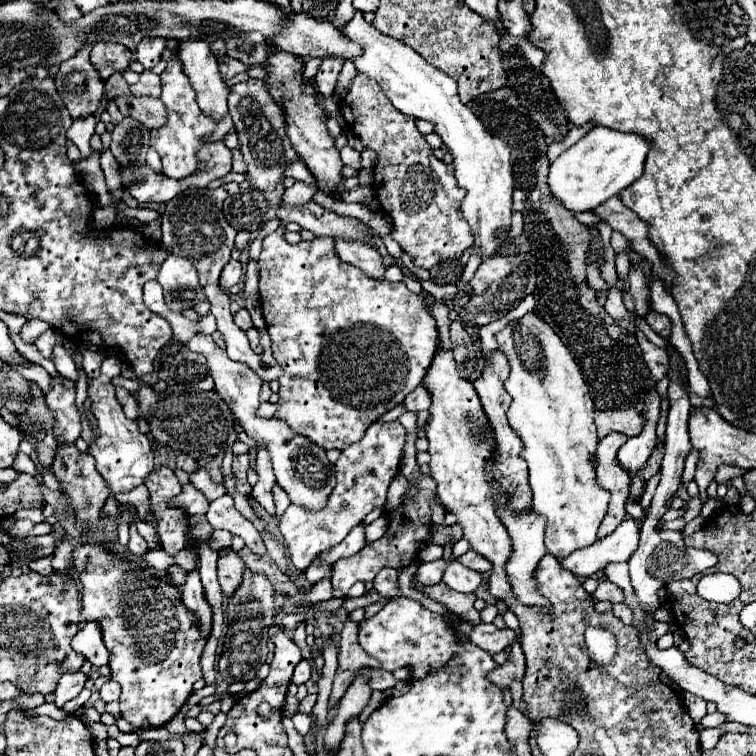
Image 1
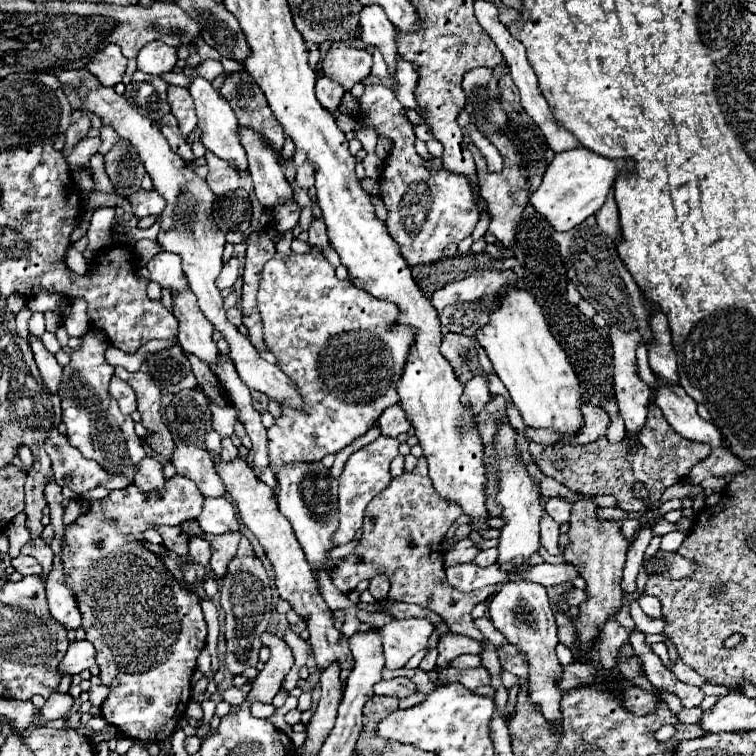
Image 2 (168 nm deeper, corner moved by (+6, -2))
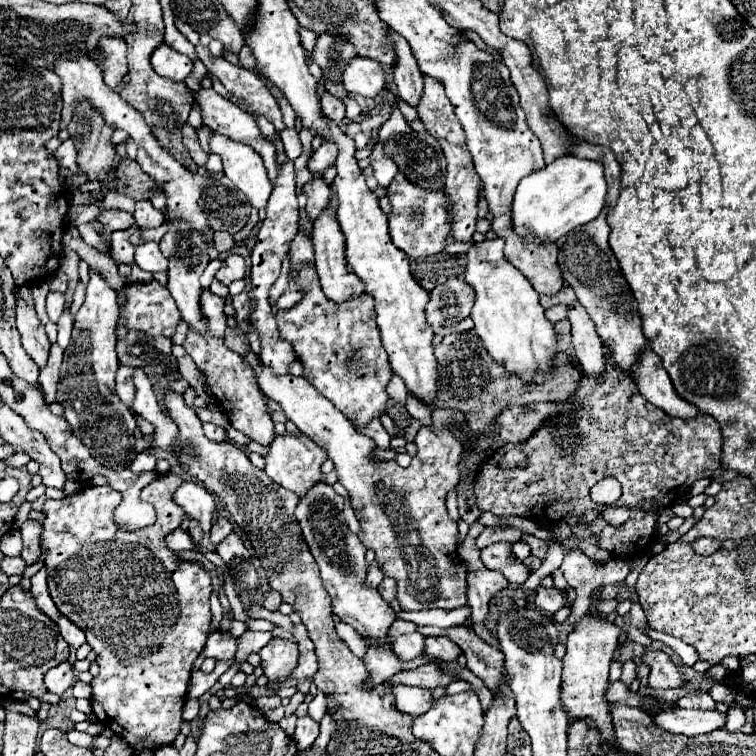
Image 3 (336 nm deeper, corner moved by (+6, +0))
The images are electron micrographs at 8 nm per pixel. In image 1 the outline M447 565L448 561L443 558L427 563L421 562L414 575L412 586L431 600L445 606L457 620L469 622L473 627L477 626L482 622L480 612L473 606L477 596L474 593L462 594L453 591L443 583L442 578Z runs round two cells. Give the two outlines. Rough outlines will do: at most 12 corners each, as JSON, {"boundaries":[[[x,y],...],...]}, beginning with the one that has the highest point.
{"boundaries":[[[448,561],[422,563],[413,581],[424,586],[442,581]],[[443,581],[413,582],[415,590],[473,627],[482,622],[474,593],[453,591]]]}

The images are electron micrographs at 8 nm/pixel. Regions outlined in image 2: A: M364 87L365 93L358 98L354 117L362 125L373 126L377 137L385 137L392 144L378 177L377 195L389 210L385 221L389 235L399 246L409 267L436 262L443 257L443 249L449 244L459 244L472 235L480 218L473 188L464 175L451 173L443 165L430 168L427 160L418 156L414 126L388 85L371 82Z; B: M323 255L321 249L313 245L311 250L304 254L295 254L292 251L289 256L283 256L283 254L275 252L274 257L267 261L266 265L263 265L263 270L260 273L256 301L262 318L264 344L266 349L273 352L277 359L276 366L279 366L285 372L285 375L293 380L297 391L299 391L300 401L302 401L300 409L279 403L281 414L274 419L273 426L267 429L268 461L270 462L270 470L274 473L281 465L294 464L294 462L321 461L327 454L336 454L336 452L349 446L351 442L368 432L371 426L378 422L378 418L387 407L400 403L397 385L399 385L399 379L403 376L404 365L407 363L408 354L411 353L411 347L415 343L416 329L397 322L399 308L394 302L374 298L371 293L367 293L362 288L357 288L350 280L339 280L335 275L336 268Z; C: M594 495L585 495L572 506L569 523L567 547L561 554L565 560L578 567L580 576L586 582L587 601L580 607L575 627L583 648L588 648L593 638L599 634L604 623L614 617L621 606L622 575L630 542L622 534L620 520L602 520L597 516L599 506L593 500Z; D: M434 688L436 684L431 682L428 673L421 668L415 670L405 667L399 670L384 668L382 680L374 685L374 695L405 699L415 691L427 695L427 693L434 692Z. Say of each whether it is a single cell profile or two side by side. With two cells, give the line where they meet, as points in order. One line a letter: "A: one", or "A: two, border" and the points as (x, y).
A: one
B: one
C: one
D: two, border (382, 679), (388, 680), (392, 677), (404, 676), (414, 684), (416, 690)

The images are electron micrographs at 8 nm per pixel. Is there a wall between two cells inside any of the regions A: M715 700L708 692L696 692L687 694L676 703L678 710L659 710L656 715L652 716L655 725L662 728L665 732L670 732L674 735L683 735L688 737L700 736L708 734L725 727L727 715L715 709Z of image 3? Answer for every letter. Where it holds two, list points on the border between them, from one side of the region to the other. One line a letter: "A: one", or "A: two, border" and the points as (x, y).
A: two, border (678, 708), (697, 709), (715, 709)

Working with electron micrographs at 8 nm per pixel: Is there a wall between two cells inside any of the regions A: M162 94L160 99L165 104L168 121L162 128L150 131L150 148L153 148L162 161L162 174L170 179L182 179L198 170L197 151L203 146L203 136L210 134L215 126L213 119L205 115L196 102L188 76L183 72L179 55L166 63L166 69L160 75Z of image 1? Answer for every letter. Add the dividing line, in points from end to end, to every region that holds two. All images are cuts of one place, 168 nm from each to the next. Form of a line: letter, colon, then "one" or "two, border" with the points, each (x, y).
A: one

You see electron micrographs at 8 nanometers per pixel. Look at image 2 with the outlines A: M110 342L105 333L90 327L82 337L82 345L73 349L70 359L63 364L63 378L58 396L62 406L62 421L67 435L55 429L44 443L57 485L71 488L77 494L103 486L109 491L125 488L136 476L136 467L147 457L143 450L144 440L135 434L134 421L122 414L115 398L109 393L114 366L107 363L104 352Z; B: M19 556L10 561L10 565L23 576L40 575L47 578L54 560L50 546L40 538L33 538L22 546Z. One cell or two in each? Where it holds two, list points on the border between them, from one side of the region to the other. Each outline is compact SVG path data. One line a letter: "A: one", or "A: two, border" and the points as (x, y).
A: two, border (66, 436), (67, 440), (86, 458), (96, 461), (106, 471), (122, 474), (131, 480)
B: two, border (21, 554), (30, 555), (42, 567), (40, 574)

